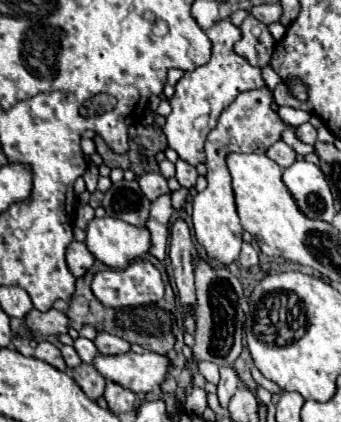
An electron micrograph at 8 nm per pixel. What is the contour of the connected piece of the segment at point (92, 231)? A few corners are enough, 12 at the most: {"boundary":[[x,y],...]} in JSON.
{"boundary":[[94,218],[86,228],[90,252],[110,268],[148,254],[146,226]]}

